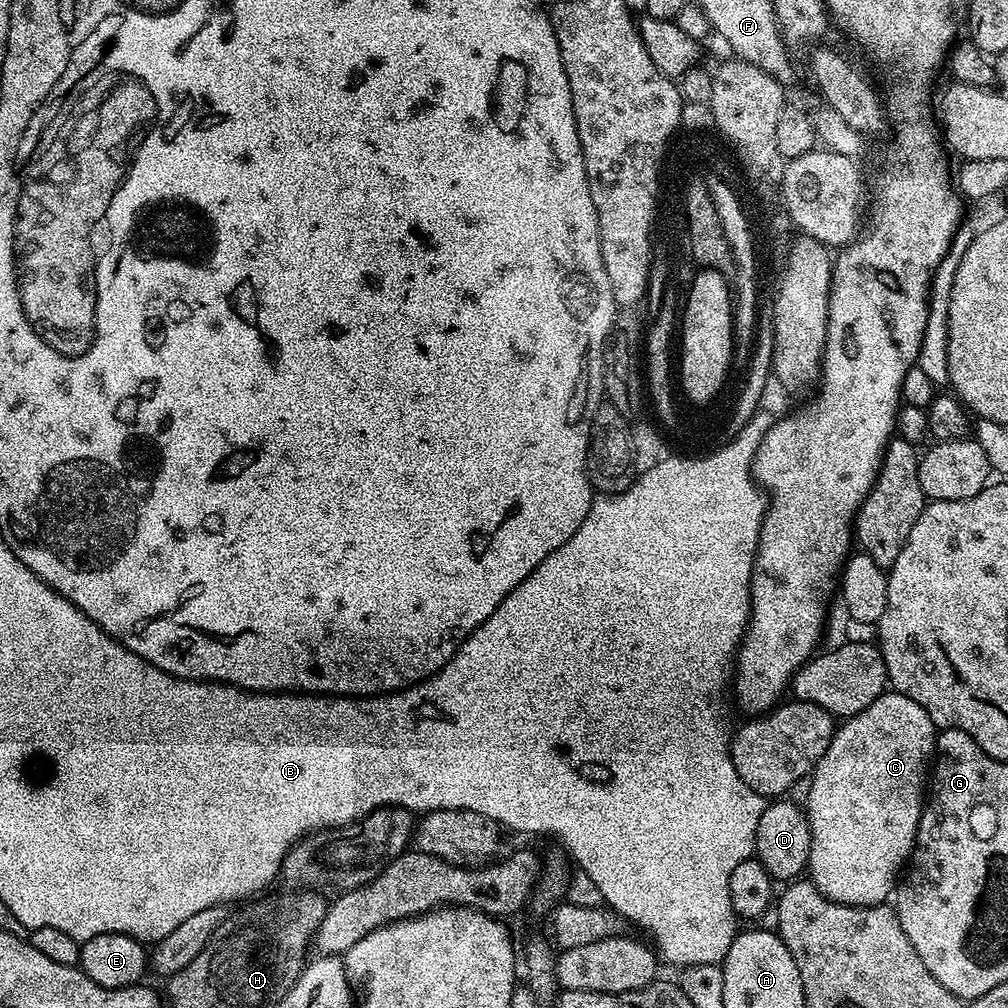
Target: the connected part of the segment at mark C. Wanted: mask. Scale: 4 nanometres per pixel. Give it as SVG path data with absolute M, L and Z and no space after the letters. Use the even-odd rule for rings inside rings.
M895 690L885 691L883 696L879 696L877 700L870 702L870 706L866 706L866 710L847 717L837 727L836 734L832 737L826 754L822 754L822 758L816 763L810 777L812 785L808 788L808 804L806 803L808 825L812 835L810 838L810 858L808 859L806 872L813 886L826 899L832 900L835 904L849 904L855 908L869 908L875 904L885 903L893 895L898 884L898 877L905 865L909 863L912 849L916 846L916 827L920 824L920 814L924 811L926 803L926 768L924 772L924 763L927 760L929 763L933 759L937 735L938 729L933 724L930 714L926 714L926 710L922 706L918 706L918 702L914 702L914 698L906 698L906 694Z

